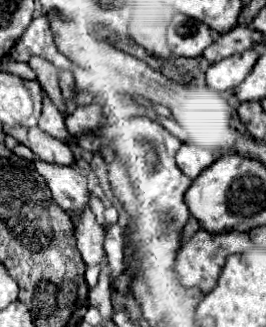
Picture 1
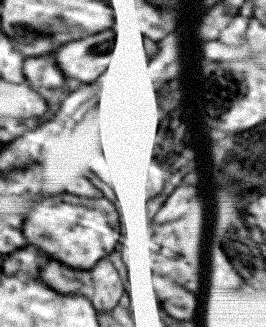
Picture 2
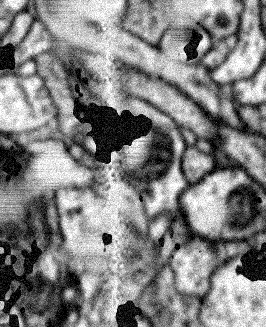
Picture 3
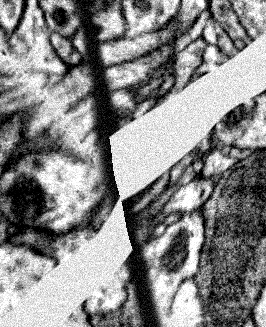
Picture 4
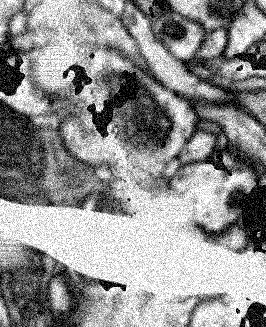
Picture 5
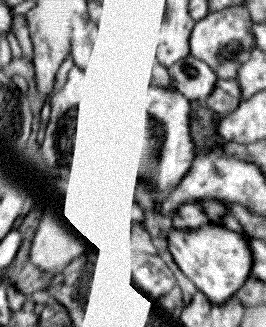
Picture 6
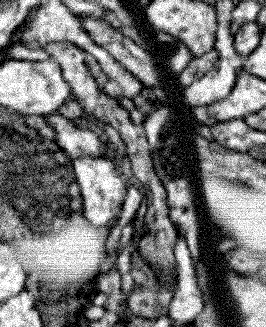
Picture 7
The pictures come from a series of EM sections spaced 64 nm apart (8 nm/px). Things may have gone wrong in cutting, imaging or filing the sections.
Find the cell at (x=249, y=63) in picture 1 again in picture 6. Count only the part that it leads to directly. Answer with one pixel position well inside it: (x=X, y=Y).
(x=261, y=72)

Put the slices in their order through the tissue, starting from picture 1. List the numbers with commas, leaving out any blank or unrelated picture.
1, 7, 3, 4, 5, 2, 6

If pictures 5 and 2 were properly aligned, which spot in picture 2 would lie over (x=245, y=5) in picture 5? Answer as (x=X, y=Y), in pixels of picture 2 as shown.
(x=0, y=31)

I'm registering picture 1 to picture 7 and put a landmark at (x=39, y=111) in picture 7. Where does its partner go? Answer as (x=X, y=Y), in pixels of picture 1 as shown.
(x=23, y=128)

